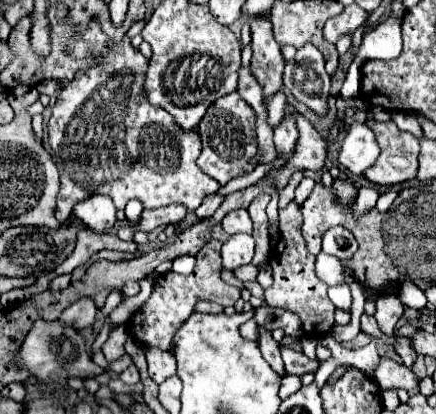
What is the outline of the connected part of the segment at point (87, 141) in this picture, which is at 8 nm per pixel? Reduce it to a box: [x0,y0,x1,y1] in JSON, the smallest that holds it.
[49,19,219,221]

